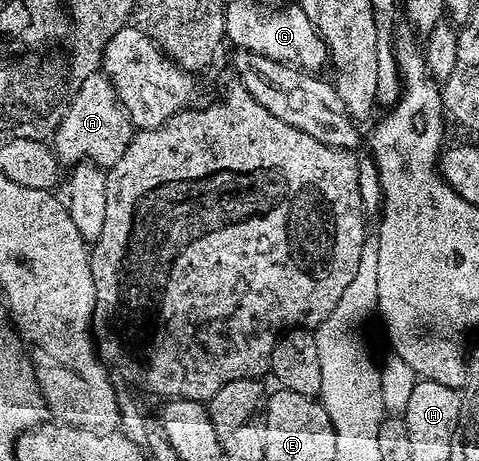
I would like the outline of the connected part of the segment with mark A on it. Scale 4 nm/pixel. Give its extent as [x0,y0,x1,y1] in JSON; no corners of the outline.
[52,71,136,167]

